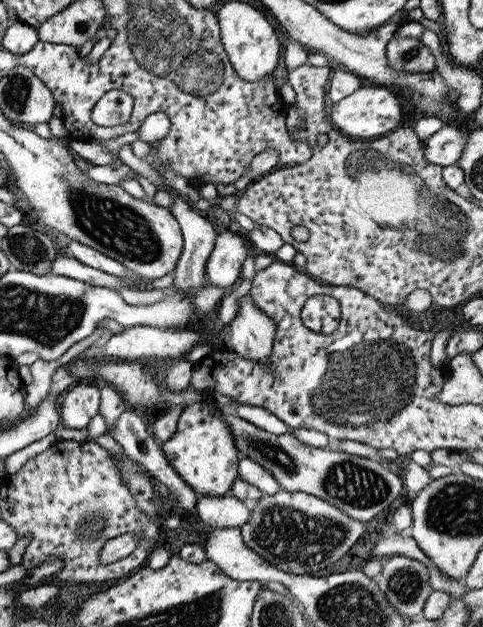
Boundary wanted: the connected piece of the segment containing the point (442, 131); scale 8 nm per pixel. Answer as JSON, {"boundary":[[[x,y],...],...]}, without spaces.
{"boundary":[[[442,126],[423,141],[422,154],[427,163],[447,167],[458,162],[464,141],[466,138],[459,128]]]}

